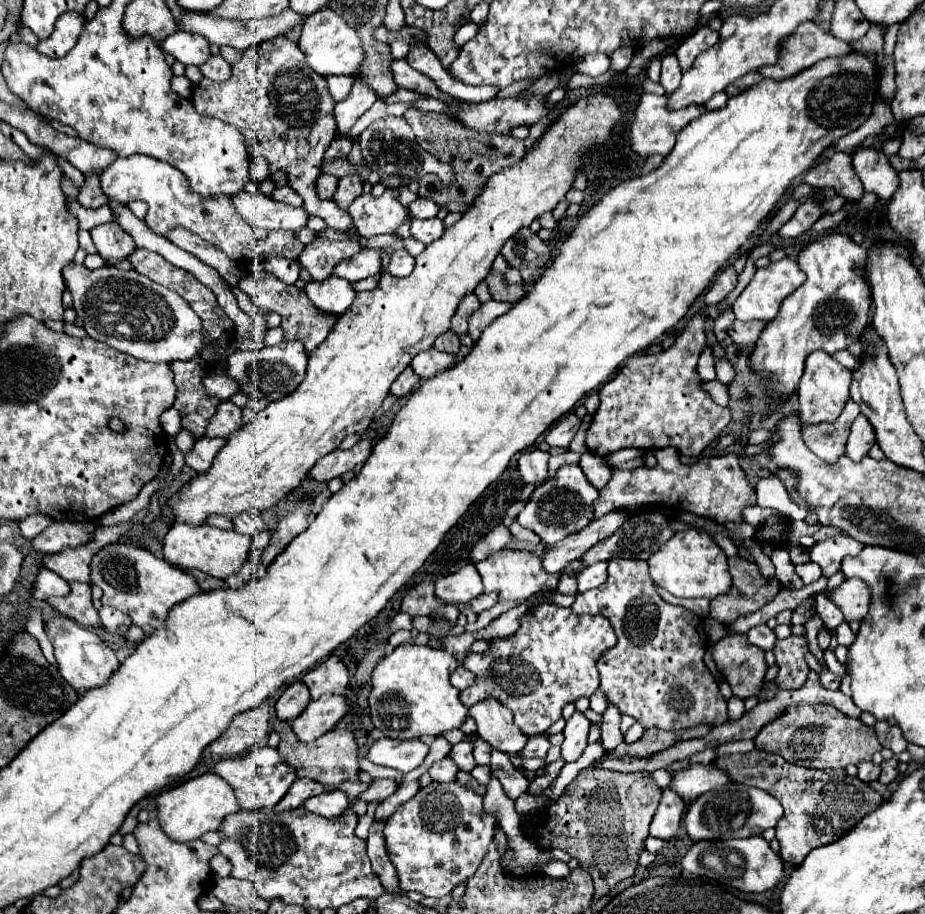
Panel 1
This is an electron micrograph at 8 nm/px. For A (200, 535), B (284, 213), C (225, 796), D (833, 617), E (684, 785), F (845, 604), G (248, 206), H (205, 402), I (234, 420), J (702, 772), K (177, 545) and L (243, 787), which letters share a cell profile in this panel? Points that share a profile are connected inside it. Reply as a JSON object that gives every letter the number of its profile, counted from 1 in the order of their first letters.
{"A":1,"B":2,"C":3,"D":4,"E":5,"F":6,"G":2,"H":7,"I":8,"J":5,"K":1,"L":9}

